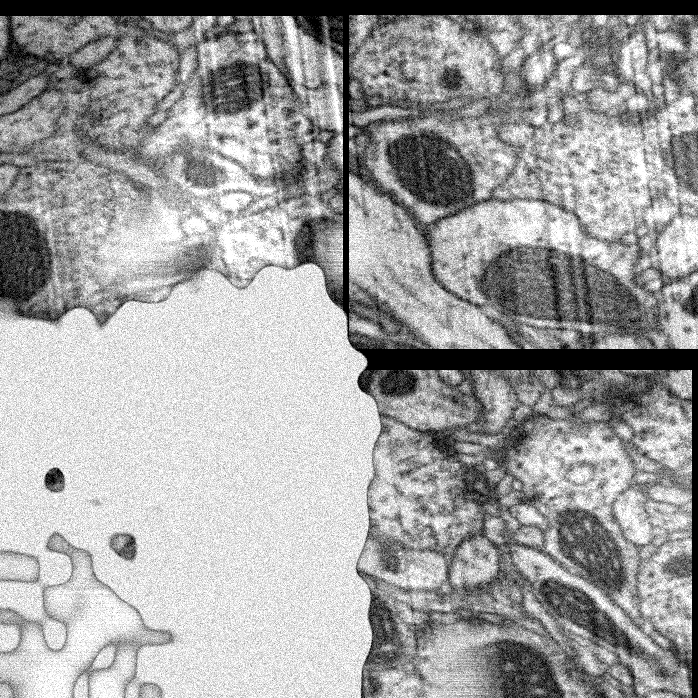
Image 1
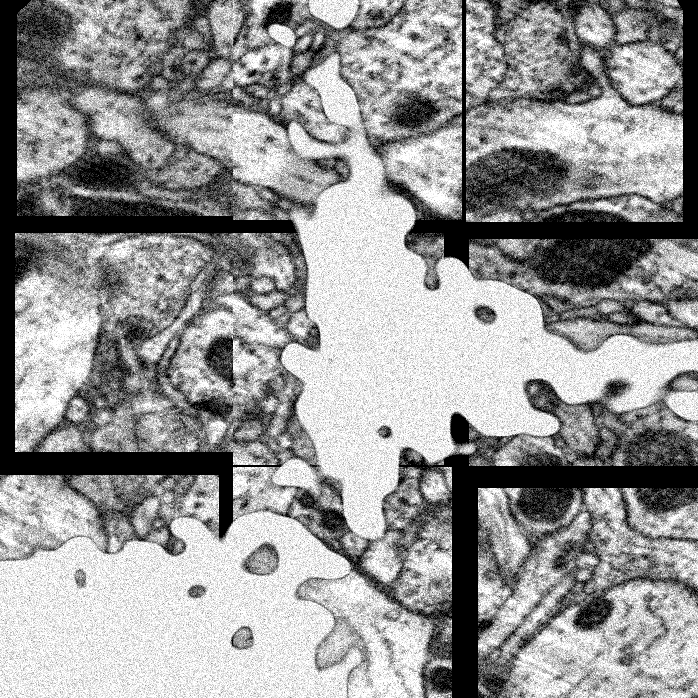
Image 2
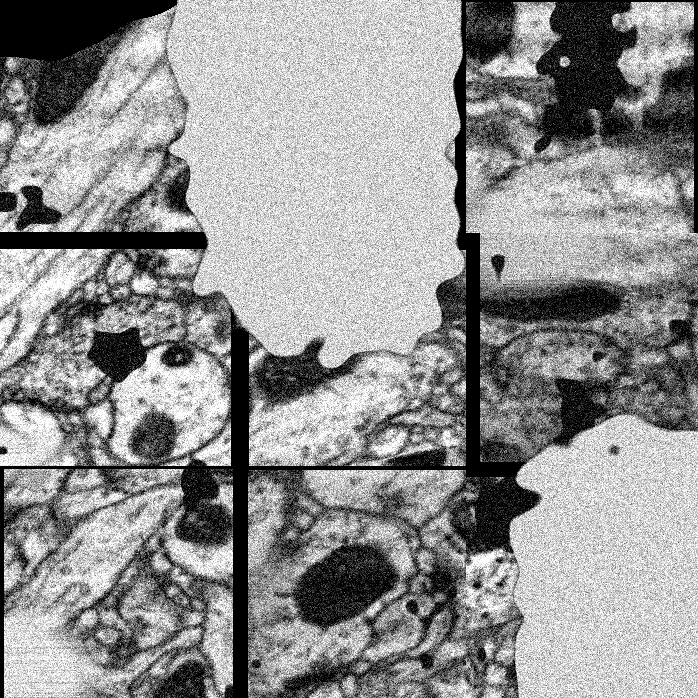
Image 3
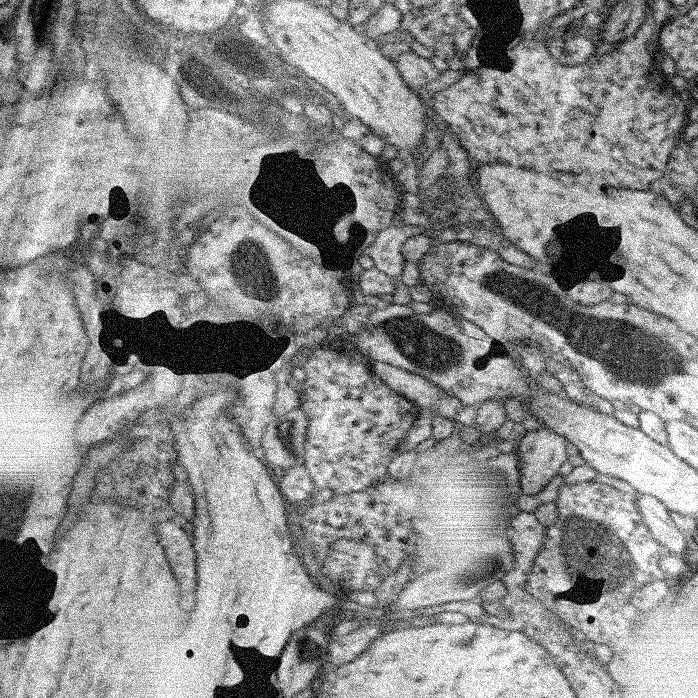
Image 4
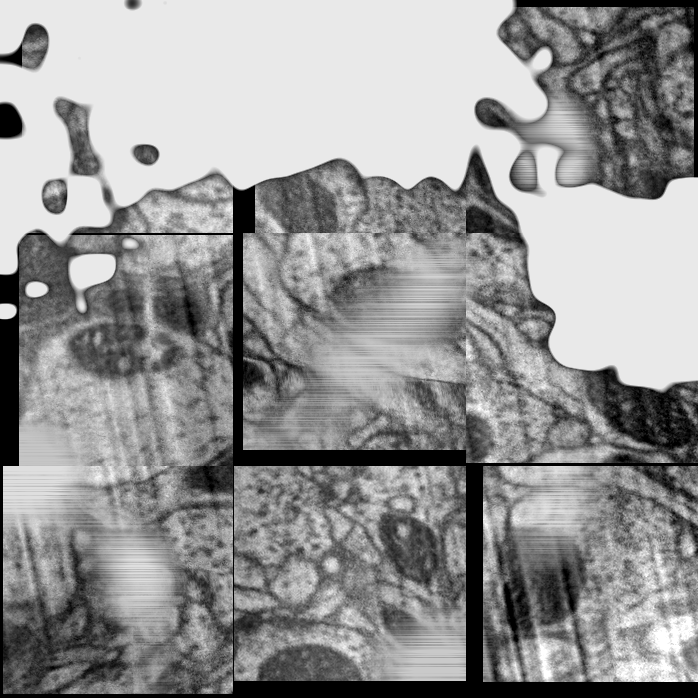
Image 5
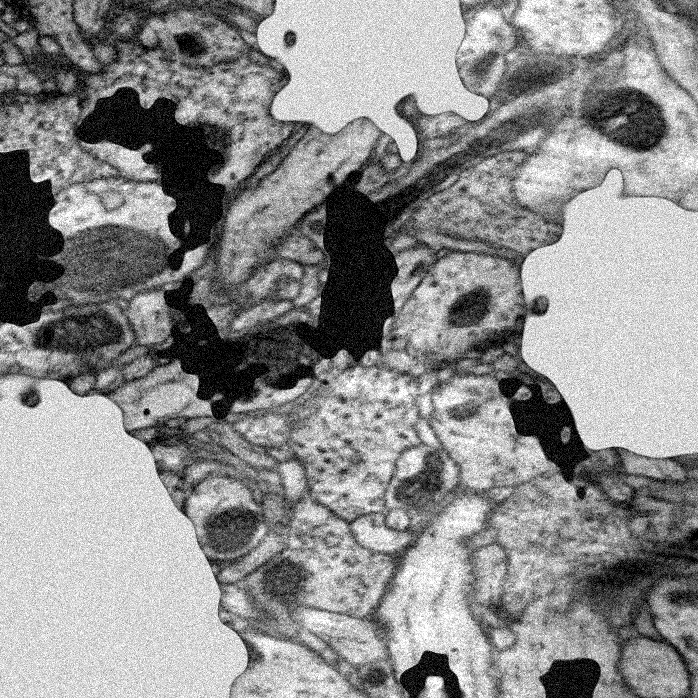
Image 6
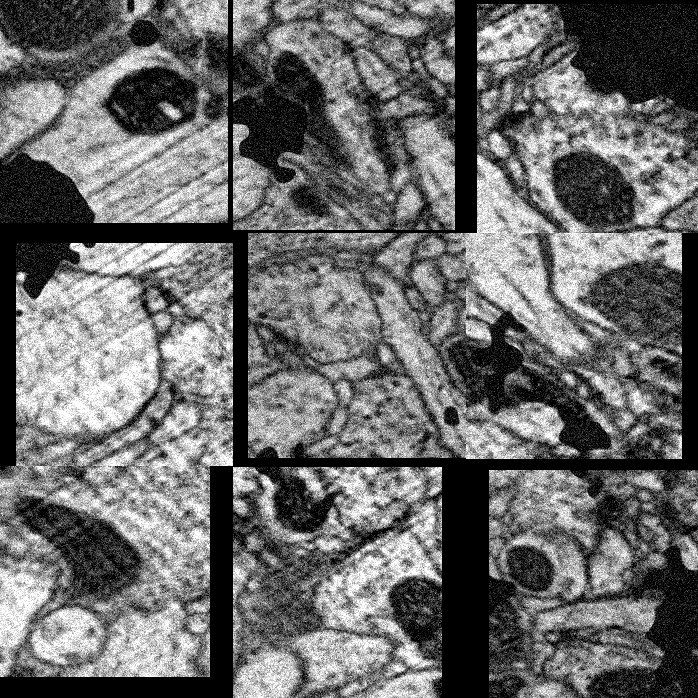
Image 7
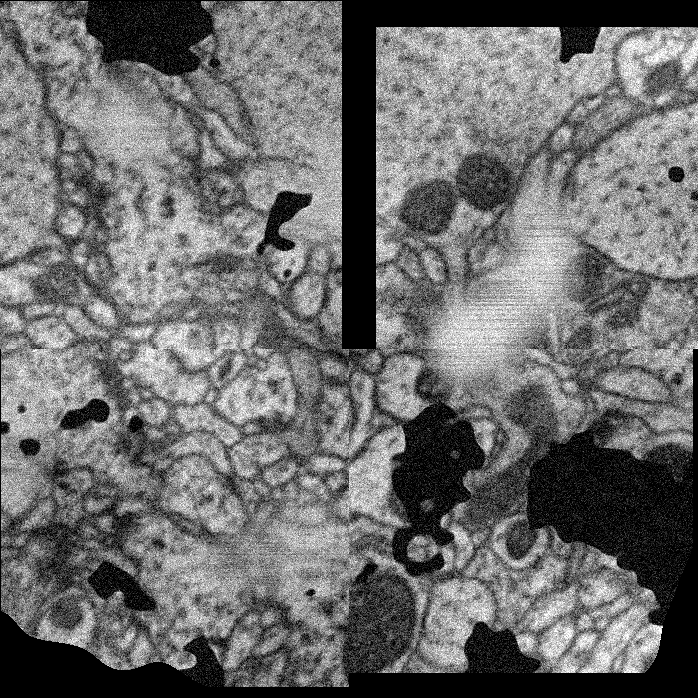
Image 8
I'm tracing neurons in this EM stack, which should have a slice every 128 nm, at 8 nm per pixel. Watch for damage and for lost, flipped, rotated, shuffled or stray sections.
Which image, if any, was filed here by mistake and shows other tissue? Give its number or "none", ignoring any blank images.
8

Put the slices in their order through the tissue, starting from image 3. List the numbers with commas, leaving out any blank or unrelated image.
3, 5, 1, 7, 6, 2, 4

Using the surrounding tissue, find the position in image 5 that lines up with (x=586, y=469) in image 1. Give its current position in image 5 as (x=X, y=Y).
(x=414, y=478)

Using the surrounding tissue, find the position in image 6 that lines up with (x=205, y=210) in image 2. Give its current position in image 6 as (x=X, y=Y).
(x=443, y=153)

